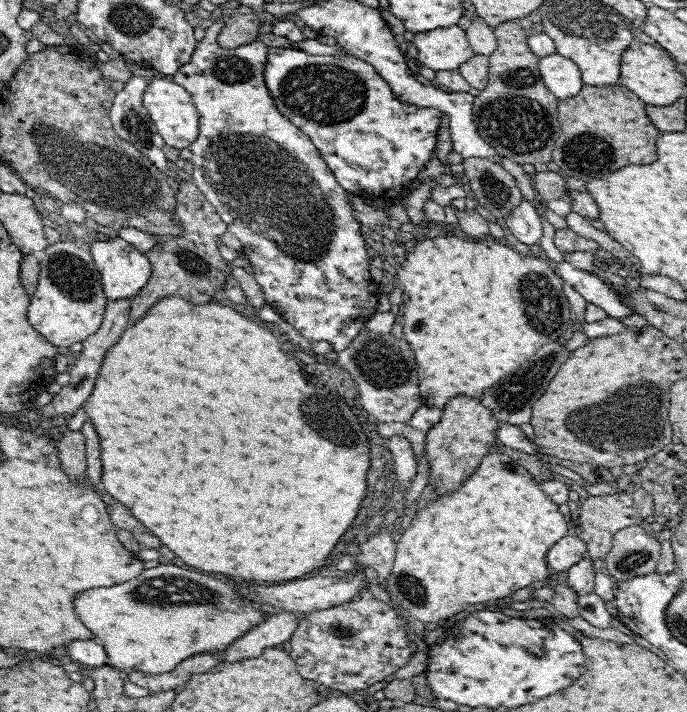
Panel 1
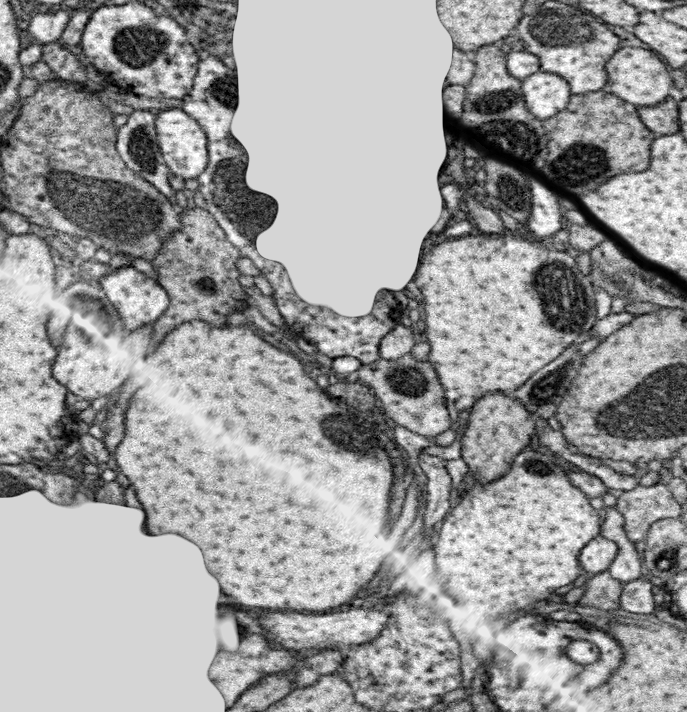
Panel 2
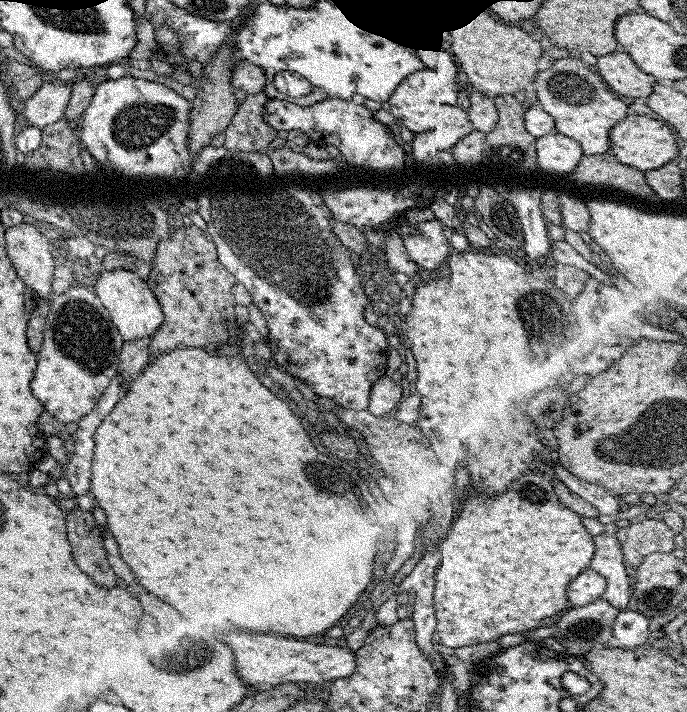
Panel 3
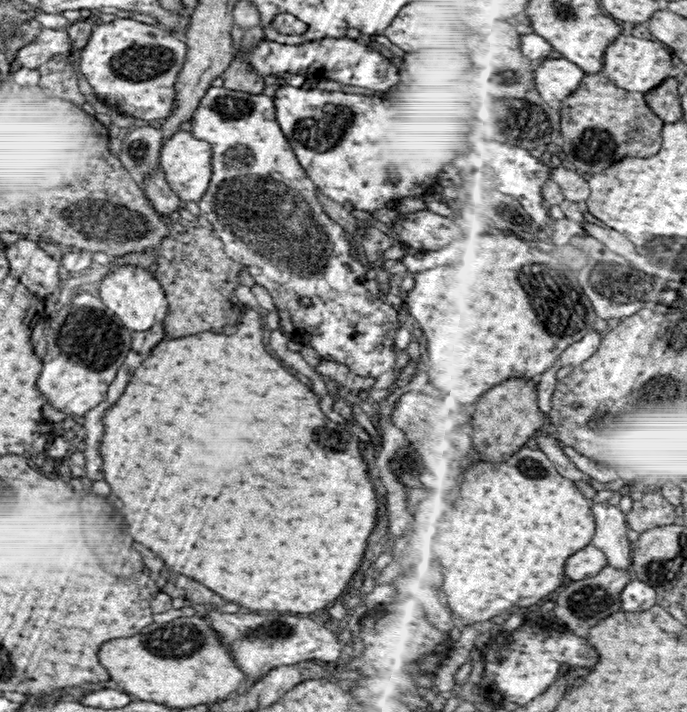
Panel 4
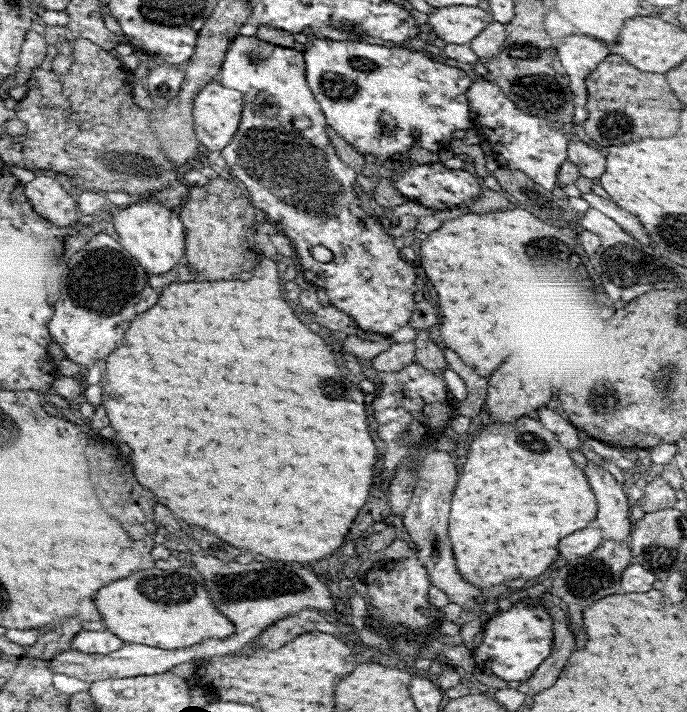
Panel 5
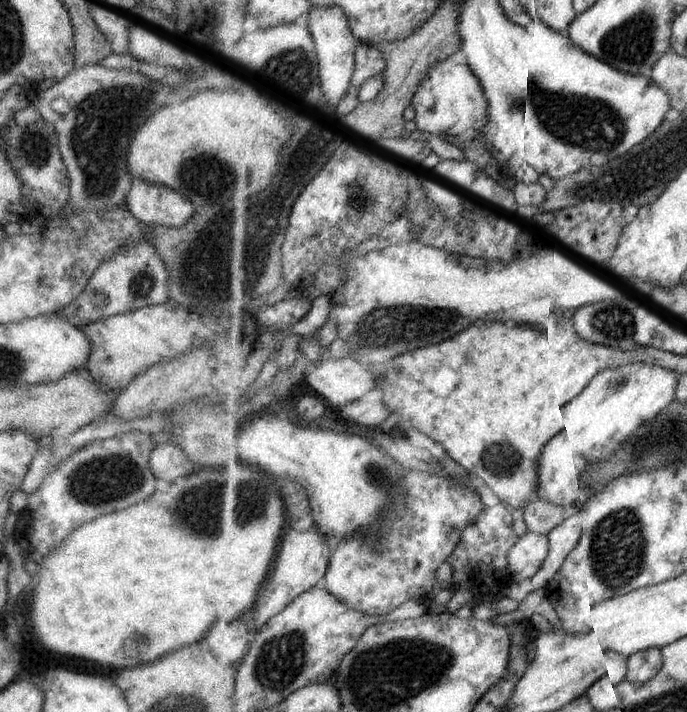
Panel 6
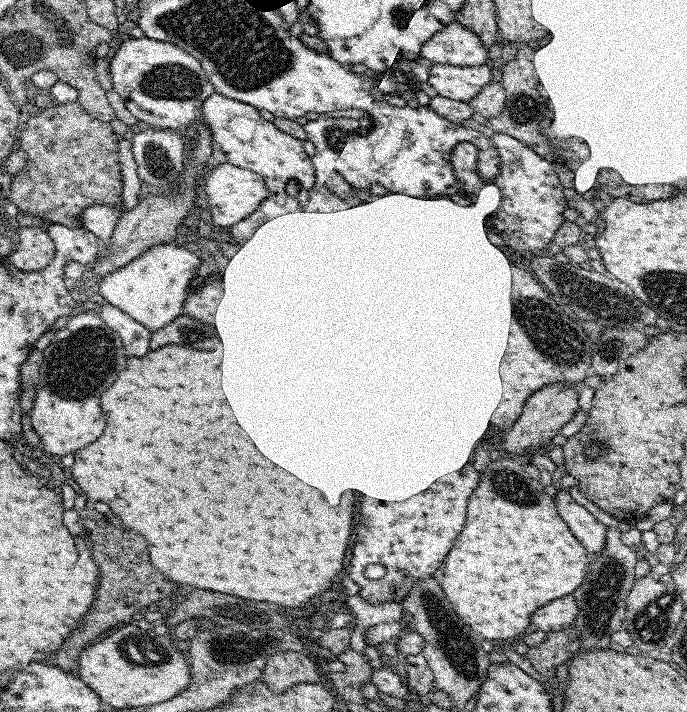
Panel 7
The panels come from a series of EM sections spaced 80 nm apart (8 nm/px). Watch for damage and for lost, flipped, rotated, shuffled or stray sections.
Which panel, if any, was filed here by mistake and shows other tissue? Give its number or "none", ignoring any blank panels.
6

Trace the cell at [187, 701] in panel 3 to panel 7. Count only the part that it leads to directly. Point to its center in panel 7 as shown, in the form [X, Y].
[133, 668]

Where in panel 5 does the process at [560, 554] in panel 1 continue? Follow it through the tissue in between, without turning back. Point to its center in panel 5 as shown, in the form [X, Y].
[579, 545]

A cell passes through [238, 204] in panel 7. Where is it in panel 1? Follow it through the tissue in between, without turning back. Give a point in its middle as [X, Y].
[173, 113]

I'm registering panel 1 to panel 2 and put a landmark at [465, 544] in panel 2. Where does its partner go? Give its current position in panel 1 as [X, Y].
[428, 535]

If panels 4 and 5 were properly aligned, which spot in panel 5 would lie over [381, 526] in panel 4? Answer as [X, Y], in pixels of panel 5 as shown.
[388, 481]

